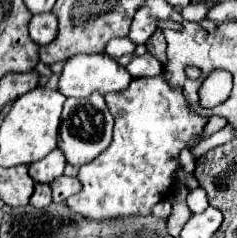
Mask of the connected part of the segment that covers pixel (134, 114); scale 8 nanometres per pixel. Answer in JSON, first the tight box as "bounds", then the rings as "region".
{"bounds":[66,72,208,218],"region":[[[164,72],[150,78],[136,78],[124,92],[110,92],[104,96],[106,104],[116,120],[112,144],[90,164],[84,164],[78,172],[78,180],[82,182],[82,192],[70,196],[66,204],[70,210],[88,216],[88,218],[116,218],[128,214],[150,214],[150,208],[166,198],[176,184],[176,176],[180,170],[180,152],[194,150],[200,142],[200,134],[208,118],[192,112],[186,102],[186,96],[180,88],[172,88],[166,82]]]}

